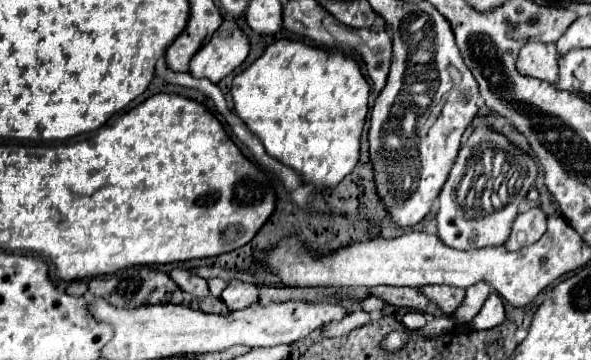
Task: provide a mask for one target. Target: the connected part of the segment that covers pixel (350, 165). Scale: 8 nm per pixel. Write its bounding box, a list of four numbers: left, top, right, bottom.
[230,40,370,190]

